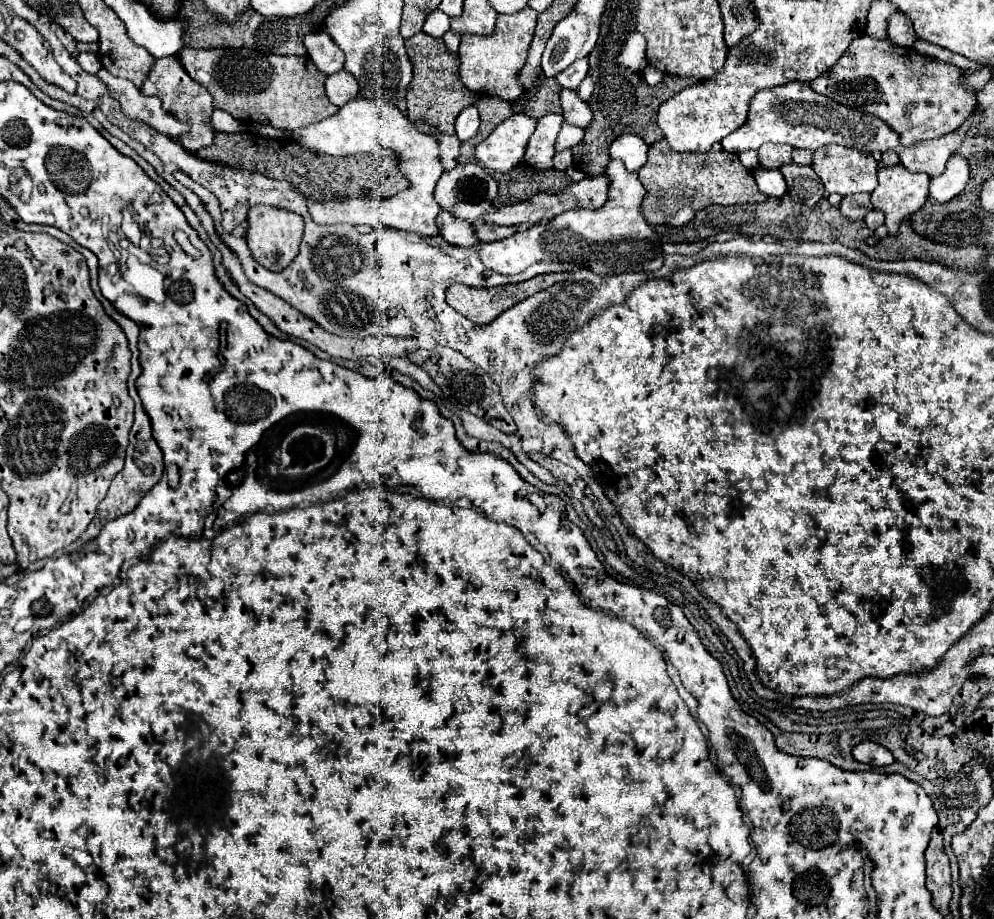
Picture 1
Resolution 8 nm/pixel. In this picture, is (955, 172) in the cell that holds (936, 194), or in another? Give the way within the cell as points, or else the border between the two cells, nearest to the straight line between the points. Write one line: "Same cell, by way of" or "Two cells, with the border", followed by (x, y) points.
Same cell, by way of (951, 187)

